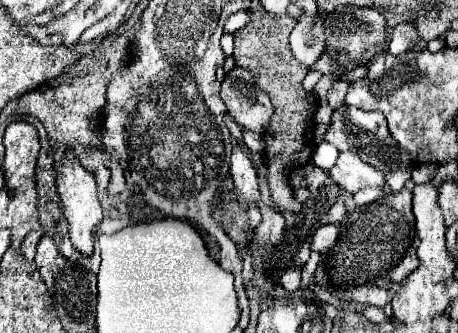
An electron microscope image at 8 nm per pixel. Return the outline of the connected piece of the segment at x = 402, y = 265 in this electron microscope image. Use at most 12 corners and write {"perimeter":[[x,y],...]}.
{"perimeter":[[415,236],[405,258],[389,272],[393,284],[401,282],[419,266]]}

